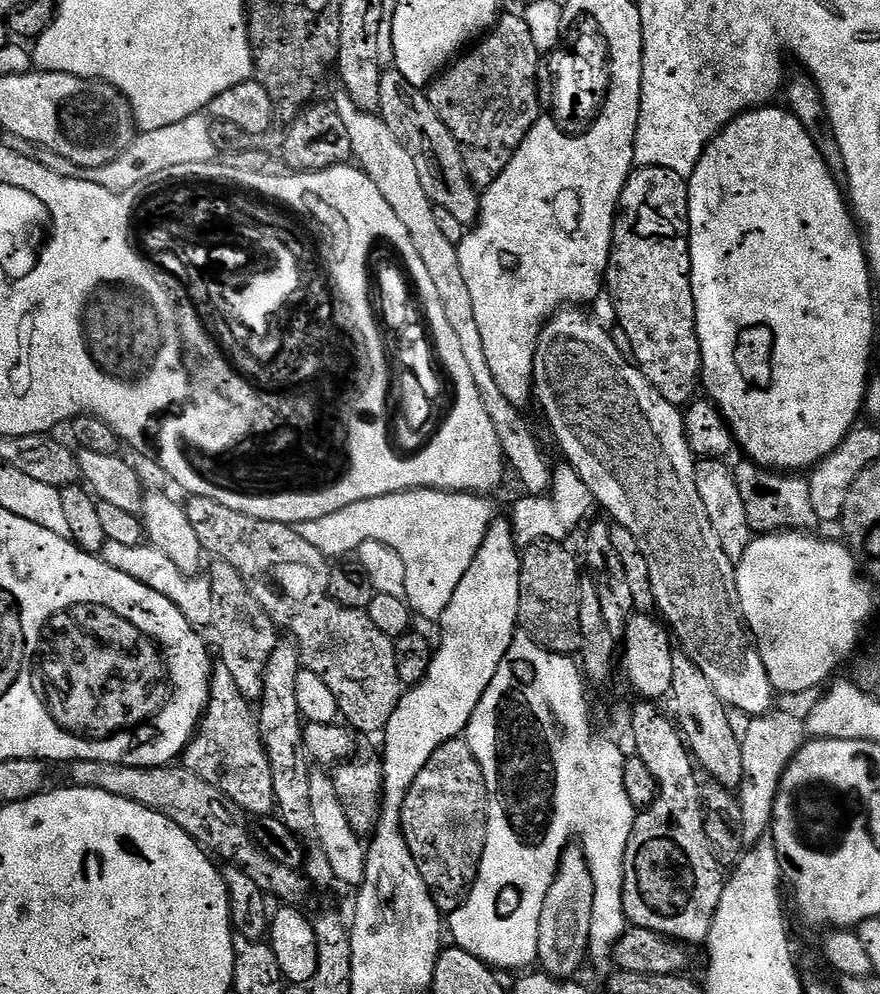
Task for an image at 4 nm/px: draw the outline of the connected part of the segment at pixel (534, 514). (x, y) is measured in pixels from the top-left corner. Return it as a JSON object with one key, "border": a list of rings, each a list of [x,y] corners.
{"border":[[[564,462],[561,465],[553,469],[552,486],[548,494],[543,496],[528,494],[522,496],[515,504],[510,522],[519,547],[528,547],[541,539],[567,541],[566,538],[581,524],[591,508],[595,507],[590,488],[582,481],[581,475],[568,463]]]}

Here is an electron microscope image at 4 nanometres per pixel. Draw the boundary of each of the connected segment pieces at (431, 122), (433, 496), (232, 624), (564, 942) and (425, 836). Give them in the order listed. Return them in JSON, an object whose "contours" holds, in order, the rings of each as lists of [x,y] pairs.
{"contours":[[[[386,70],[382,74],[378,115],[386,122],[386,126],[390,126],[394,138],[398,138],[402,146],[406,146],[410,158],[414,158],[414,167],[418,170],[422,190],[426,190],[433,205],[447,210],[465,226],[475,225],[480,218],[481,193],[466,174],[459,142],[446,126],[446,122],[438,118],[434,106],[430,106],[427,91],[410,86],[410,82],[406,82],[400,72]]],[[[411,488],[408,492],[395,492],[378,498],[366,498],[362,502],[354,502],[352,508],[343,508],[334,514],[326,514],[326,518],[314,518],[310,522],[295,525],[299,536],[310,540],[314,547],[320,549],[323,556],[335,558],[344,552],[344,548],[355,550],[368,539],[377,540],[394,550],[398,550],[398,558],[406,565],[406,599],[417,617],[432,616],[439,618],[450,606],[450,598],[454,598],[454,590],[458,582],[462,582],[462,574],[470,570],[470,562],[474,562],[474,554],[478,554],[478,546],[482,546],[482,538],[486,538],[488,528],[493,519],[488,516],[488,504],[483,495],[471,492],[441,492],[438,488]]],[[[213,559],[211,563],[212,569],[206,572],[206,578],[214,594],[211,627],[216,628],[216,636],[220,639],[219,663],[230,669],[238,690],[242,690],[246,699],[259,701],[263,693],[266,666],[278,643],[276,623],[268,617],[258,598],[254,598],[254,594],[248,591],[248,583],[242,578],[242,574],[238,574],[238,570],[234,570],[234,566],[230,566],[230,562]]],[[[569,846],[564,849],[560,859],[560,868],[556,872],[554,882],[546,894],[546,902],[542,906],[542,918],[538,926],[538,946],[536,954],[539,967],[544,967],[549,977],[572,978],[576,971],[587,961],[590,956],[590,945],[594,939],[592,933],[592,903],[598,900],[598,889],[592,877],[592,866],[588,863],[584,849],[580,846]]],[[[456,737],[448,740],[431,755],[431,762],[422,768],[407,791],[400,823],[423,881],[436,896],[436,904],[440,910],[450,914],[460,907],[462,899],[476,881],[488,833],[488,787],[467,739]]]]}

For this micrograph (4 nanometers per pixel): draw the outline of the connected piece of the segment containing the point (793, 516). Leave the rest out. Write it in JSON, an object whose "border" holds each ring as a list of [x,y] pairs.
{"border":[[[747,458],[741,461],[734,468],[736,485],[738,494],[742,494],[742,506],[746,506],[746,518],[753,533],[771,534],[785,530],[812,530],[815,529],[812,527],[817,527],[814,505],[810,502],[810,486],[803,475],[789,474]]]}

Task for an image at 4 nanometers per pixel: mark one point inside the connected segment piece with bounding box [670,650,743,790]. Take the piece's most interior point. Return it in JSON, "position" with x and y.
{"position":[712,740]}

